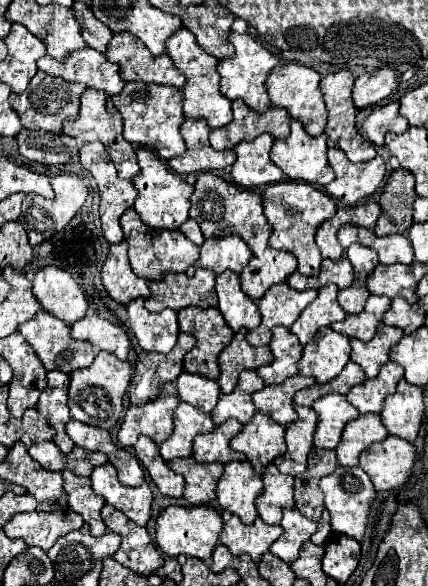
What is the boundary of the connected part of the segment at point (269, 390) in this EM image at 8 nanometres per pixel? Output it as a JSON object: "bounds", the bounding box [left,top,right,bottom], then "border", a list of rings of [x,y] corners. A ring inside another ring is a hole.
{"bounds":[253,374,315,426],"border":[[[297,374],[297,376],[287,378],[279,386],[265,386],[263,390],[255,392],[253,402],[255,402],[259,412],[263,412],[269,418],[273,418],[275,422],[287,426],[287,424],[297,420],[297,412],[295,412],[295,406],[293,406],[295,392],[301,390],[301,388],[313,386],[313,384],[315,384],[315,380]]]}

